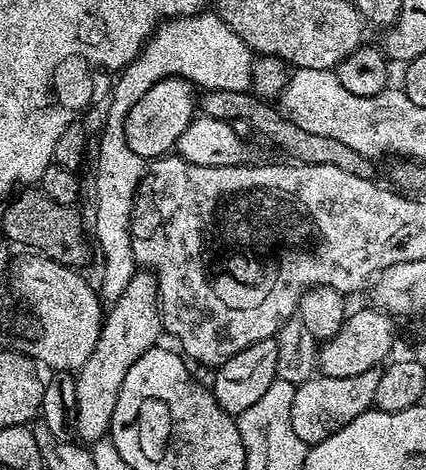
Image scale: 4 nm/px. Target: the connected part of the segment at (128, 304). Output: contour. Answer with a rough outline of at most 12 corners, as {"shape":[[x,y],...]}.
{"shape":[[136,272],[75,379],[73,430],[110,431],[125,372],[164,333],[159,283]]}

